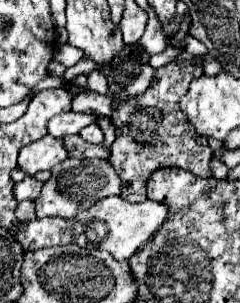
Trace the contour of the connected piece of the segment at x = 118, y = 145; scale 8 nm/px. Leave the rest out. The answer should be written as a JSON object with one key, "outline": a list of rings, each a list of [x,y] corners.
{"outline":[[[169,63],[155,71],[155,79],[149,89],[129,101],[115,101],[117,109],[113,115],[113,125],[117,131],[117,139],[111,145],[109,163],[119,173],[123,181],[123,197],[131,203],[141,203],[147,199],[145,183],[149,175],[159,167],[175,167],[177,159],[181,159],[181,169],[191,171],[197,177],[211,177],[211,159],[213,151],[203,135],[199,135],[193,125],[185,119],[179,109],[179,99],[189,89],[189,83],[203,75],[203,67],[197,63]]]}

